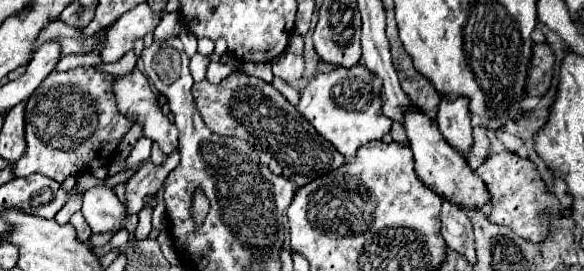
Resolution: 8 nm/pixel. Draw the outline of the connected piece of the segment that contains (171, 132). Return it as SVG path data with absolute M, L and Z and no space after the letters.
M135 68L131 74L115 76L113 94L115 94L115 100L117 100L119 112L127 114L127 118L131 118L133 122L143 126L143 136L155 140L165 154L171 154L177 148L177 126L163 114L163 110L157 102L157 96L151 90L149 80L145 78L145 74L139 68Z

